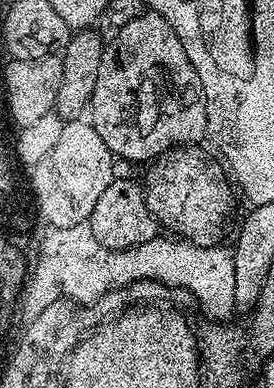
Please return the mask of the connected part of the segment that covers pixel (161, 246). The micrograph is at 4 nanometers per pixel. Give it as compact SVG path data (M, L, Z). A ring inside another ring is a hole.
M89 223L52 229L44 236L38 248L38 265L35 268L33 265L24 296L30 314L43 312L62 301L90 306L93 300L110 294L114 287L124 287L147 278L154 282L160 278L179 282L180 288L187 293L190 291L198 299L199 306L214 315L211 317L215 321L229 321L230 311L235 311L234 253L229 247L201 248L186 242L181 245L183 248L178 248L177 239L159 238L135 248L113 252L96 242L96 234L92 234Z

